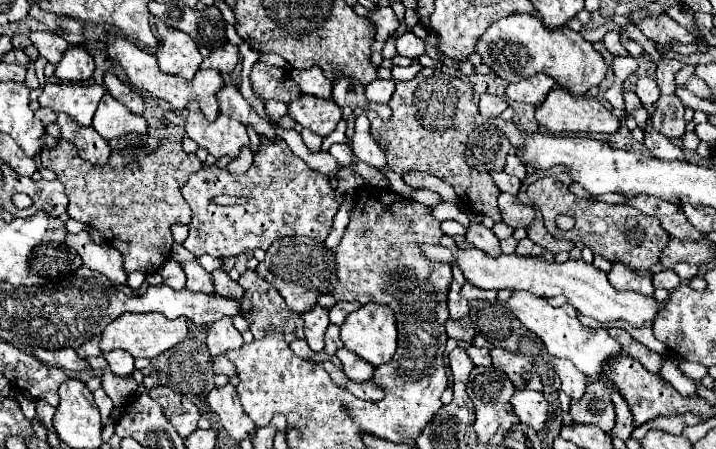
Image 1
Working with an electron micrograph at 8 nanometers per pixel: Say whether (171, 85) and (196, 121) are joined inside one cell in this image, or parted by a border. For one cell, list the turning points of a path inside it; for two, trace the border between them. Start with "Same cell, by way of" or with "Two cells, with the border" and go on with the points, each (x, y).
Two cells, with the border (184, 112), (187, 106), (192, 101), (195, 101), (198, 102), (201, 112), (209, 122), (214, 122), (220, 114)

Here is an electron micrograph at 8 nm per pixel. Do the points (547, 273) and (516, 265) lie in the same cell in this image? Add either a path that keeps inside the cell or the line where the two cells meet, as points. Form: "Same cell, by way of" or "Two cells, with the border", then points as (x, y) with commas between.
Same cell, by way of (531, 273)

